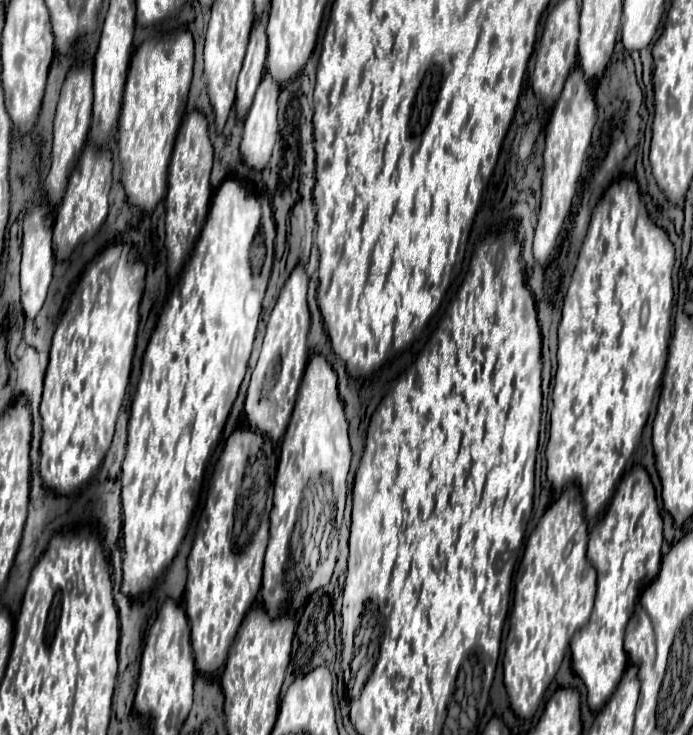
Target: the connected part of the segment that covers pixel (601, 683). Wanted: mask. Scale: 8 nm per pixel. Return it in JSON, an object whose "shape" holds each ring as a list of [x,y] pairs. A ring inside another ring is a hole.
{"shape":[[[642,466],[626,474],[604,518],[588,540],[588,560],[598,570],[598,590],[590,622],[574,634],[570,644],[572,668],[588,688],[588,706],[596,714],[612,698],[628,668],[624,632],[642,596],[642,590],[658,576],[662,562],[663,520],[656,506],[654,486]]]}

